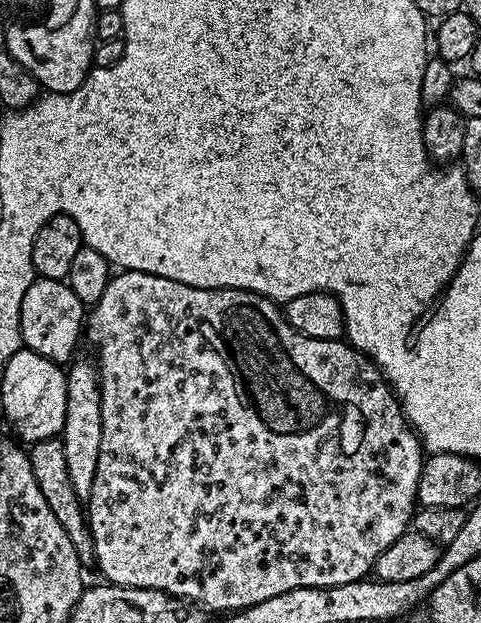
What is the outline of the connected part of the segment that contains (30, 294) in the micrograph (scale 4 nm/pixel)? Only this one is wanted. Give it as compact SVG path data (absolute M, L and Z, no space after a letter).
M33 279L20 307L20 338L23 347L64 366L73 359L72 351L75 350L76 343L82 340L85 328L86 305L80 301L78 294L74 294L74 290L70 290L65 281Z

